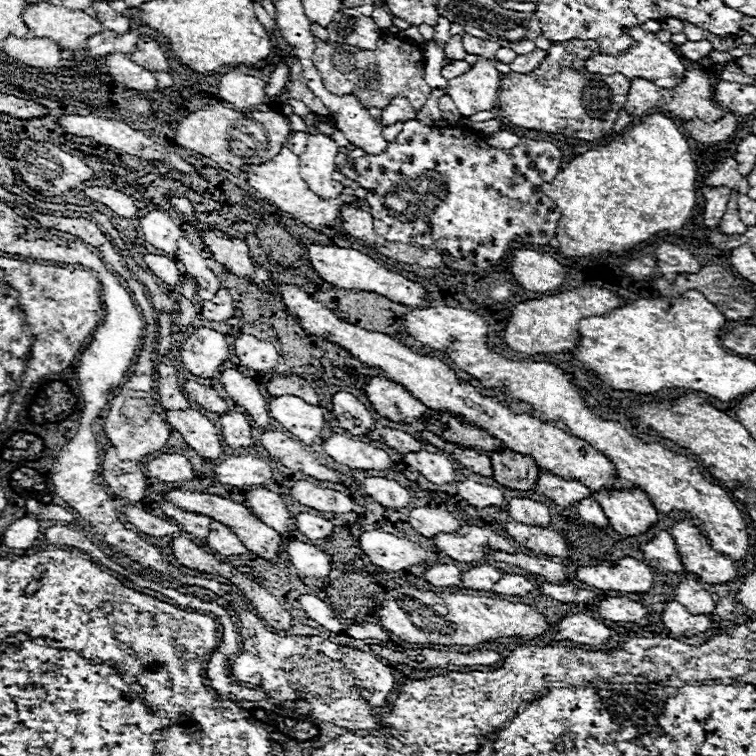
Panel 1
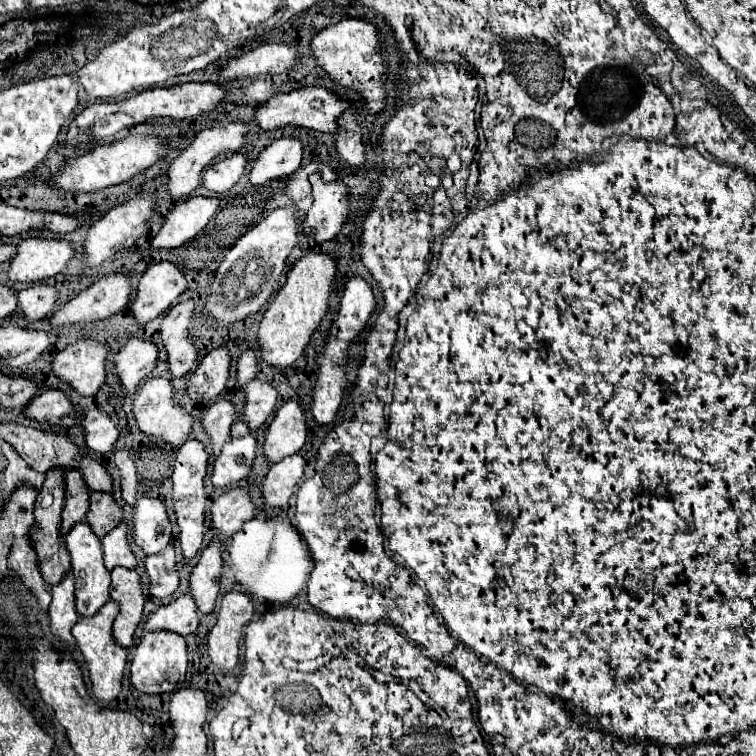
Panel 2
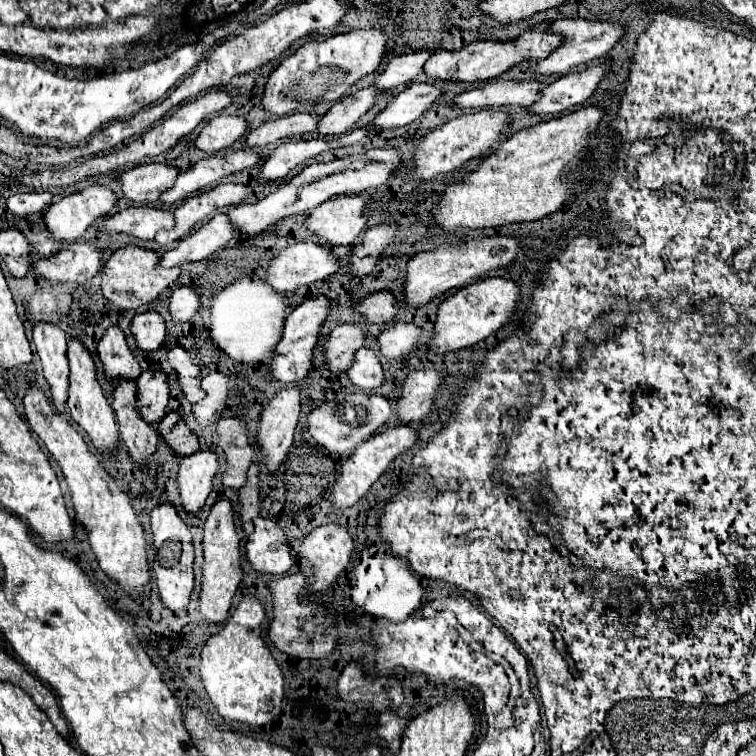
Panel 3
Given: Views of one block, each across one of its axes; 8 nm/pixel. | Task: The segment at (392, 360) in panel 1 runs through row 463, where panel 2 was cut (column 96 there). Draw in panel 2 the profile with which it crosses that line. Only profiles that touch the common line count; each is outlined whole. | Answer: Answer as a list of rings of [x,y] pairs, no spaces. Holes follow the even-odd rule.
[[[78,522],[66,534],[66,548],[72,558],[72,570],[76,578],[76,610],[80,616],[92,616],[98,608],[102,608],[110,600],[110,570],[104,566],[102,558],[102,542],[92,534],[88,522]]]

